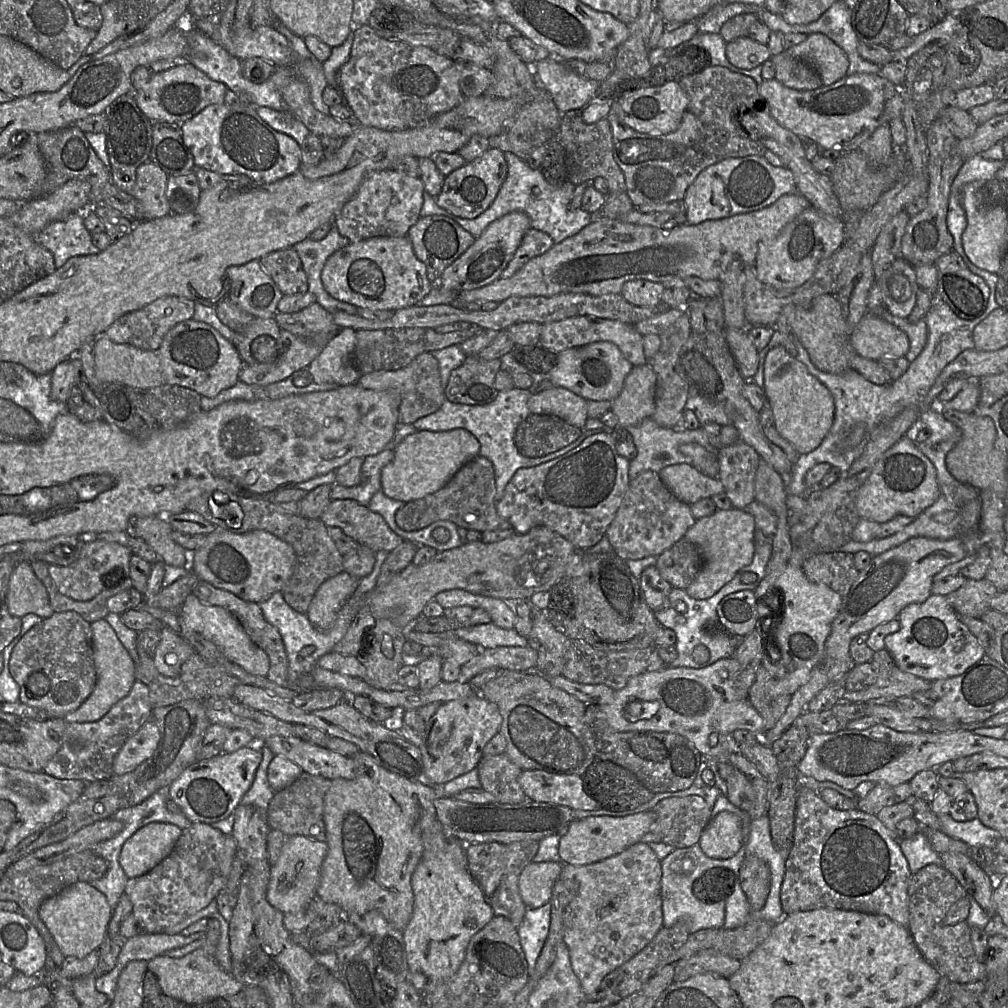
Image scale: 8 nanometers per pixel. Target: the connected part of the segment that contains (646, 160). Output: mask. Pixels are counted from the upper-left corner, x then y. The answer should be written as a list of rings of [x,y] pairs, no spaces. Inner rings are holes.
[[[616,99],[610,102],[606,118],[612,132],[613,156],[624,174],[625,191],[634,208],[683,200],[689,185],[705,168],[727,158],[762,156],[767,150],[758,142],[703,124],[688,110],[683,114],[680,126],[664,135],[640,133],[630,128],[619,116]]]

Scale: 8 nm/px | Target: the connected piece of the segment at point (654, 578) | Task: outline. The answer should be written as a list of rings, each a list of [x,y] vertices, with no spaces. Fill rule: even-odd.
[[[656,565],[647,567],[639,582],[645,600],[653,612],[670,607],[669,594],[673,587],[662,578]]]

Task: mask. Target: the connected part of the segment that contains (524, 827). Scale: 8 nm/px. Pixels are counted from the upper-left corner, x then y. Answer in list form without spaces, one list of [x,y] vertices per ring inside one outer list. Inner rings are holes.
[[[439,796],[434,800],[436,816],[444,830],[465,844],[513,842],[534,840],[556,834],[574,821],[572,809],[569,807],[545,802],[525,800],[518,804],[474,804],[457,800],[453,797]]]

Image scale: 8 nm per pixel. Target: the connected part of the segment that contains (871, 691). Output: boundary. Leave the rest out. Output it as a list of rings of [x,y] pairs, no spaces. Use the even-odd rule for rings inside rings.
[[[884,648],[874,652],[871,663],[877,671],[876,681],[860,691],[845,691],[840,702],[868,702],[911,697],[915,692],[930,690],[932,682],[903,672]]]

